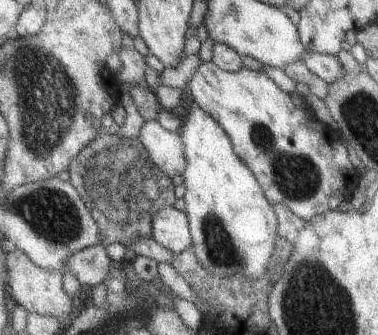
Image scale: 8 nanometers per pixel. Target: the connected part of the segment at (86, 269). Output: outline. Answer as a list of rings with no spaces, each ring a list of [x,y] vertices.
[[[105,245],[90,246],[73,254],[65,264],[65,271],[73,272],[85,286],[95,287],[112,273],[116,264],[109,256]]]

